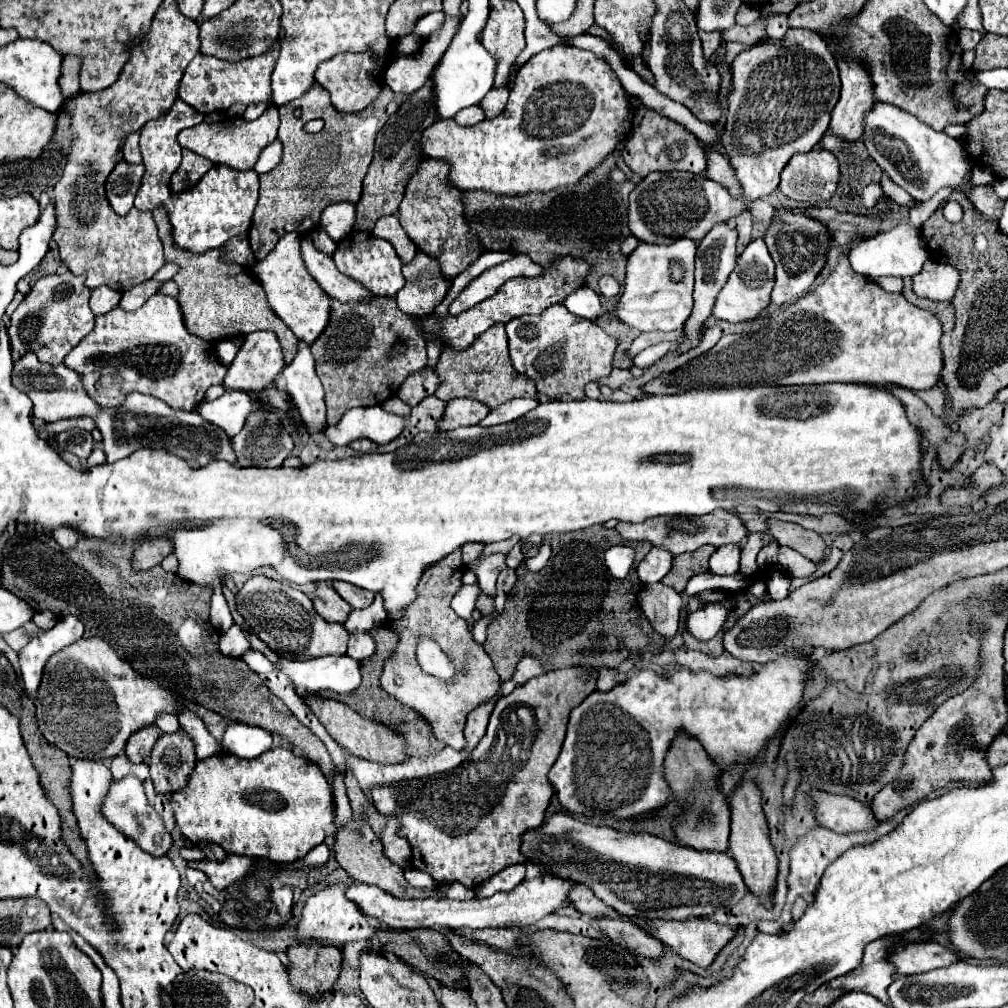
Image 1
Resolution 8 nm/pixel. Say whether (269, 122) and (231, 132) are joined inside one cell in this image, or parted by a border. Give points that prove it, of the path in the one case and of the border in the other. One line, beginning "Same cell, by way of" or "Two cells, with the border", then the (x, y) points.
Same cell, by way of (251, 128)

